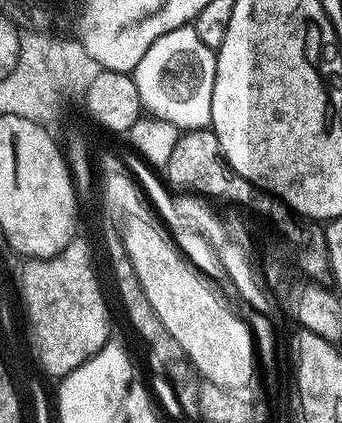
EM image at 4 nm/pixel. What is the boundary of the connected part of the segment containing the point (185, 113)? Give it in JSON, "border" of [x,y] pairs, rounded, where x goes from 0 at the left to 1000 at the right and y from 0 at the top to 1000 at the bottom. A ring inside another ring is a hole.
{"border":[[[541,59],[462,87],[427,125],[415,125],[415,144],[404,144],[398,165],[380,177],[401,201],[404,229],[418,260],[442,279],[471,281],[497,296],[526,303],[529,312],[594,310],[620,296],[620,222],[626,220],[626,182],[632,180],[632,121],[608,113],[579,87],[570,61]]]}

